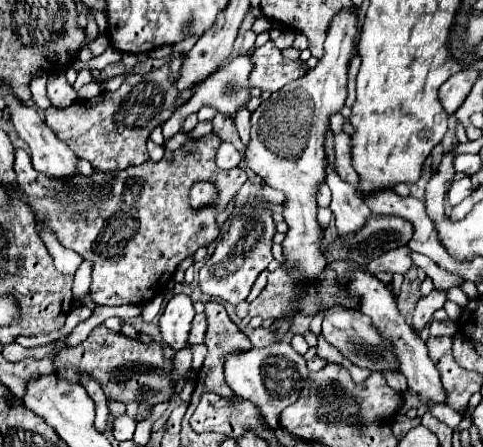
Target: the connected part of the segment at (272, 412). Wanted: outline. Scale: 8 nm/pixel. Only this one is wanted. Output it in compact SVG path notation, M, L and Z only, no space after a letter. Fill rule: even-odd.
M274 342L268 348L252 348L250 352L226 358L228 386L238 398L250 400L260 410L260 416L272 430L280 426L282 410L300 398L308 376L310 370L306 368L306 360L288 342Z

